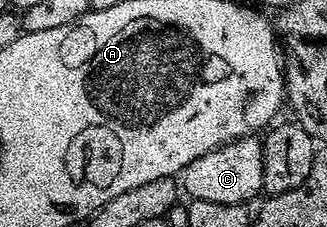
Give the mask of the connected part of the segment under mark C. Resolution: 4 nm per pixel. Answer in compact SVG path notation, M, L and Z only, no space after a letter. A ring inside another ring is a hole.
M251 134L241 140L233 140L230 144L196 158L180 173L180 188L187 192L190 200L203 200L204 202L224 202L225 204L249 205L254 195L262 192L262 140L257 135Z

